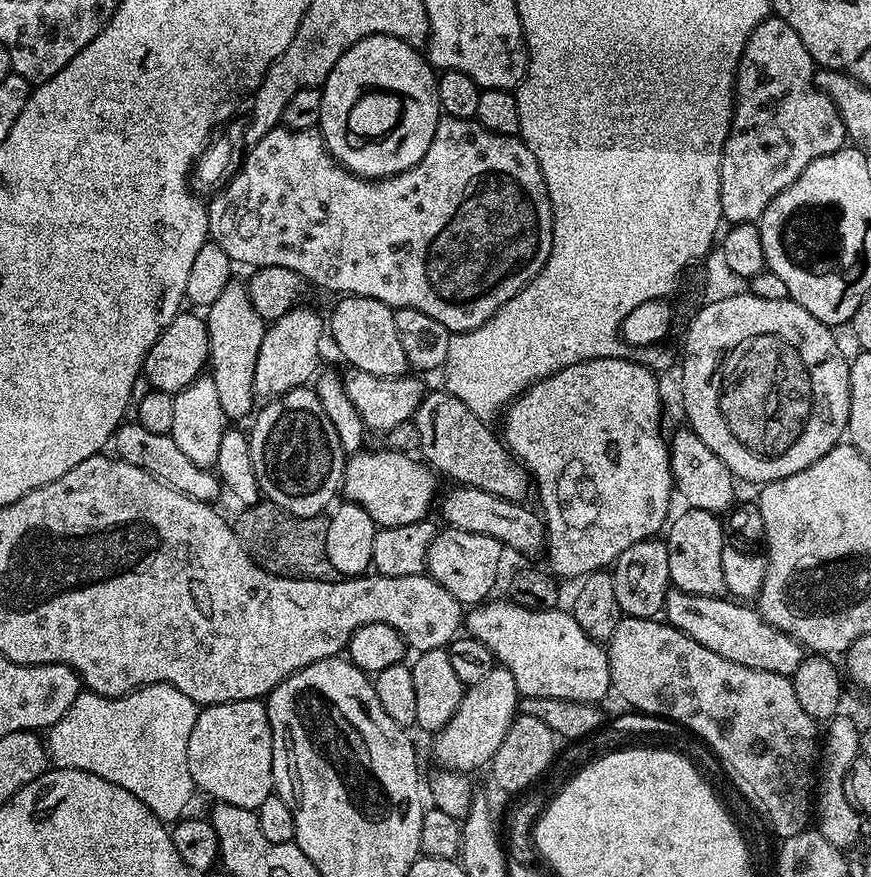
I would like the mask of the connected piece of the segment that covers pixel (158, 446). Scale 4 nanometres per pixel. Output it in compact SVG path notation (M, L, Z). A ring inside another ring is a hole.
M135 422L121 423L116 429L114 437L115 455L121 460L125 460L130 466L138 466L138 470L146 470L158 482L170 486L176 492L186 494L195 500L205 502L215 501L215 496L222 492L220 477L216 475L212 468L200 468L182 450L178 450L177 444L171 434L153 434L151 430L146 430L146 426Z

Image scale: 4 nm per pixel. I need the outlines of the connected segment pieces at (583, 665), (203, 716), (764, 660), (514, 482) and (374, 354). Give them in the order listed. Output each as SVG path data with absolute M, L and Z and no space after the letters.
M492 598L483 604L475 605L467 613L466 632L492 651L495 663L499 667L514 674L516 690L521 697L541 696L596 704L604 695L609 695L612 679L607 651L597 641L588 637L582 630L582 626L578 626L571 611L560 612L559 607L534 610L513 604L507 598L496 599Z
M263 699L231 700L225 704L210 704L200 708L198 718L194 722L194 730L190 730L189 770L195 787L213 796L213 801L242 806L253 810L262 806L266 798L273 795L272 783L272 735L268 710Z
M669 587L663 615L667 623L673 624L679 632L706 646L706 650L714 650L714 654L722 654L722 658L738 662L738 666L750 666L750 670L770 670L770 674L790 678L804 661L804 645L790 634L778 630L778 626L766 623L755 607L747 608L744 604L747 603L724 596L699 596Z
M447 390L439 391L429 391L424 395L414 417L420 439L418 452L423 463L435 469L441 477L449 476L457 485L486 490L498 494L498 498L527 501L528 492L530 496L528 469L508 451L503 439L488 429L485 421L479 420Z
M345 296L332 308L332 317L326 320L330 329L330 340L349 360L351 367L358 372L378 374L379 376L402 376L409 371L406 353L402 350L398 329L394 324L395 314L388 305L369 296Z

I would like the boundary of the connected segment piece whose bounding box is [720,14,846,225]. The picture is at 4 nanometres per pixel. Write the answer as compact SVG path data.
M769 14L750 34L736 71L732 125L720 163L722 214L729 225L759 221L770 201L786 190L810 162L845 147L844 123L827 92L816 86L817 71L811 54L802 46L802 38L794 34L794 26L786 26L781 16Z

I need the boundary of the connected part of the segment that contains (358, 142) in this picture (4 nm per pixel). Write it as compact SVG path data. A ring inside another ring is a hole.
M367 36L362 38L350 50L343 52L330 74L324 80L322 85L322 118L318 125L318 131L324 137L324 144L328 148L329 156L344 167L348 172L353 172L356 176L362 176L365 180L383 180L385 176L397 176L400 172L410 170L430 150L430 142L434 138L434 130L442 118L442 109L440 99L436 93L436 82L438 76L431 64L417 49L413 48L404 40L399 40L397 36Z

